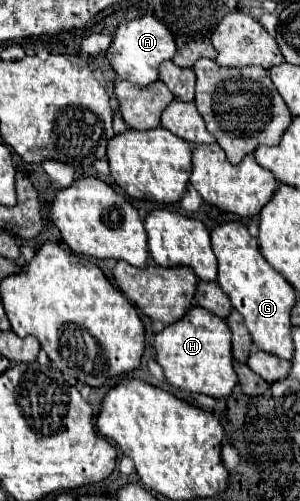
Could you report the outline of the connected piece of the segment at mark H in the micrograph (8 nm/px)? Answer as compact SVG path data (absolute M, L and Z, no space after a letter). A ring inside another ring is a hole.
M195 305L179 321L159 331L155 335L153 347L157 355L155 359L163 367L169 385L211 397L231 395L237 383L237 375L233 371L233 357L231 357L231 331L221 317Z

